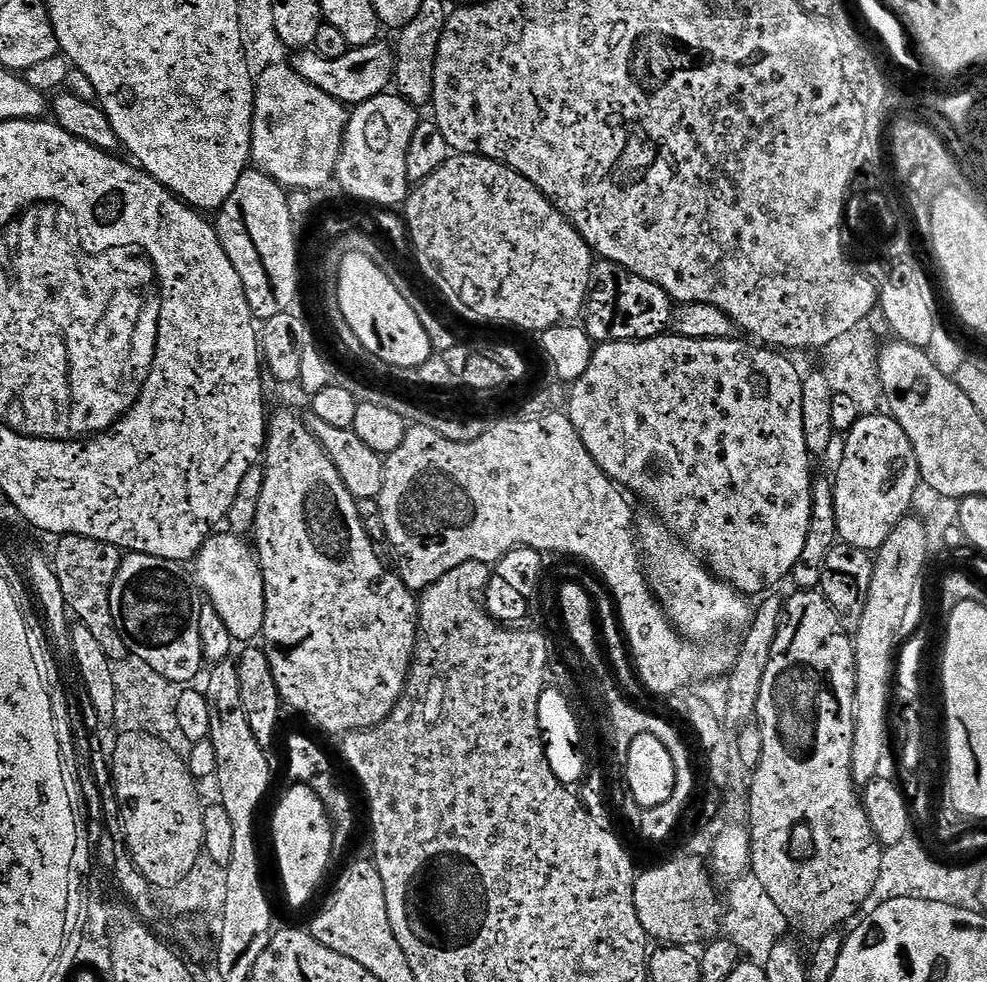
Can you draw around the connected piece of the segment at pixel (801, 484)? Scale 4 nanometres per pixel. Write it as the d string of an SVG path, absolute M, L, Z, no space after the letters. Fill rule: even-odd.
M665 334L662 336L655 336L649 340L615 340L609 344L601 344L592 353L592 361L590 362L590 370L586 370L586 374L582 374L582 378L578 378L575 384L571 385L570 395L568 398L568 407L566 409L566 414L570 419L572 419L572 425L574 430L578 430L578 434L582 438L582 442L586 446L586 450L590 450L590 454L594 458L594 462L598 462L598 466L609 476L612 480L615 480L617 485L621 489L627 490L629 493L637 492L638 495L643 496L646 503L673 528L674 531L680 532L680 536L705 560L706 563L712 567L712 572L663 524L660 520L655 520L652 516L639 517L638 520L638 543L640 546L640 551L642 553L642 559L644 561L644 566L648 574L648 584L652 587L652 592L656 595L656 599L660 602L660 607L664 609L669 620L672 622L673 628L680 633L681 636L694 640L697 642L708 642L716 636L719 632L724 632L727 628L740 628L739 630L747 629L748 625L751 624L754 617L754 604L751 604L746 597L740 592L745 592L748 596L759 597L761 594L767 593L769 590L767 588L772 588L775 586L779 580L787 581L792 575L792 571L795 568L795 563L798 562L798 558L802 555L802 550L805 549L807 532L810 530L811 520L812 520L812 483L814 481L814 473L808 469L808 460L810 461L810 453L808 447L806 446L806 434L802 430L802 386L804 381L802 379L802 372L799 372L790 361L787 360L785 353L780 350L773 350L768 346L761 346L756 342L749 342L747 339L740 340L744 338L733 338L730 340L695 340L694 338L682 338L681 336L675 334ZM656 463L660 463L660 473L657 474L656 480L651 480L644 471L647 468L652 468Z

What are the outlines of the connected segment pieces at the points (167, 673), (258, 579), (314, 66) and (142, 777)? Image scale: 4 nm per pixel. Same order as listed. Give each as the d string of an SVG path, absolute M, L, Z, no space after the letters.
M129 552L121 559L110 590L114 626L118 626L129 653L148 663L157 676L179 686L191 685L206 664L198 632L202 600L189 569L187 572L184 568L187 567L178 560Z
M227 530L220 531L209 536L194 558L194 580L207 603L225 622L232 639L236 642L252 642L263 633L266 622L266 590L260 561L256 559L253 545L245 537L234 536Z
M384 42L349 48L346 54L342 54L342 58L322 58L322 54L314 50L300 50L293 56L296 57L290 60L290 67L299 76L306 78L310 86L318 86L318 90L330 94L330 98L339 100L345 106L357 106L387 93L393 83L393 69L397 61L393 49L389 45L387 48Z
M131 730L119 733L117 743L119 752L116 752L116 784L120 784L120 804L124 804L124 820L128 820L128 828L126 829L126 842L129 844L130 854L133 856L138 871L141 872L154 886L174 887L182 882L190 870L194 868L194 864L199 859L201 853L204 852L204 831L202 830L202 818L204 817L204 807L200 804L198 798L198 790L196 789L197 780L192 776L188 768L187 759L182 755L179 756L170 745L164 740L159 740L156 736L151 736L148 730Z

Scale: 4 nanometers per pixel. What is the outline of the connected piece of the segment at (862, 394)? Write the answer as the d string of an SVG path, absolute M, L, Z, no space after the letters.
M871 319L858 322L858 326L846 330L846 334L834 338L834 342L830 342L822 350L822 356L824 356L822 370L830 386L837 397L843 398L860 414L879 413L886 404L878 370L880 348L878 343L876 344L876 332L872 329L872 323Z

